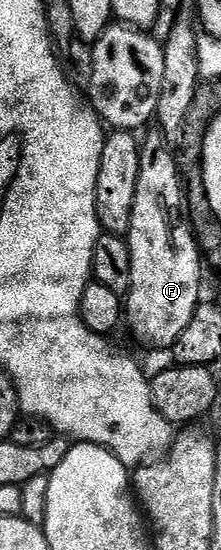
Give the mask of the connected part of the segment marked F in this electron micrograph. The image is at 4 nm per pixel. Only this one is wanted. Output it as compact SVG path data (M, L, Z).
M147 131L140 147L140 178L136 178L136 202L132 202L132 226L128 233L131 260L131 282L124 296L124 324L146 348L173 349L176 338L184 334L192 314L198 309L202 292L202 268L204 261L194 239L193 227L182 217L184 205L184 181L180 175L180 164L170 153L171 145L161 131Z

